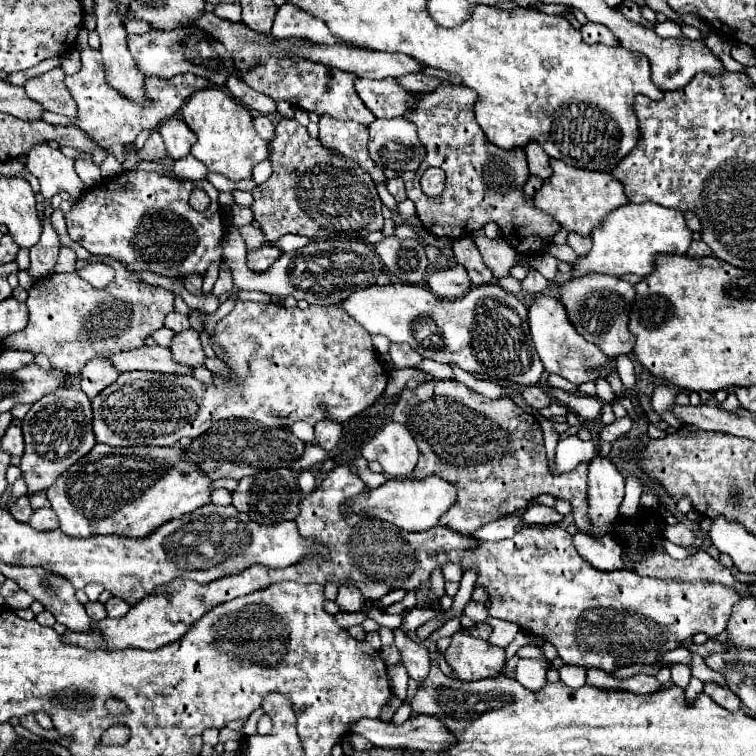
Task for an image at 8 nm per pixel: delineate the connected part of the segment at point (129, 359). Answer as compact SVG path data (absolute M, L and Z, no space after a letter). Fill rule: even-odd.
M141 346L123 354L113 354L109 356L109 360L119 372L151 370L151 372L165 372L165 374L191 374L191 368L173 362L171 352L161 346Z

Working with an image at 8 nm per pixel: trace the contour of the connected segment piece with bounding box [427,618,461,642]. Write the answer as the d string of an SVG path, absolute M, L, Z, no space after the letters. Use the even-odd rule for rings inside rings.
M454 618L444 624L441 628L439 628L437 631L433 632L429 638L427 638L427 641L430 642L437 642L438 639L442 637L451 637L453 634L455 634L459 629L461 628L461 623L459 618Z

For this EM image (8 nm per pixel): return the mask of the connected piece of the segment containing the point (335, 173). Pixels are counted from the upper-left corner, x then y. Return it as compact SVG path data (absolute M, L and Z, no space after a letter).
M281 120L275 128L275 136L271 140L271 156L273 176L259 184L253 194L251 210L255 212L255 220L261 224L263 236L267 242L281 238L283 234L299 234L313 240L327 240L327 238L355 238L363 240L369 232L383 228L383 214L381 214L381 200L371 176L359 168L359 164L345 160L343 156L327 150L317 138L311 138L309 132L299 126L297 120Z

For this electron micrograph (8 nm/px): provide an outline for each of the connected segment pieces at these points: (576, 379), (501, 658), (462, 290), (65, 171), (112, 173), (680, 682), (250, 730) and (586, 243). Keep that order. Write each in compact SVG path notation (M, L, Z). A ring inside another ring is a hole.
M535 296L535 300L529 306L529 328L545 372L559 374L575 386L581 386L585 382L597 382L599 378L605 380L613 372L613 360L601 354L601 350L595 344L587 342L581 334L577 334L557 298Z
M459 630L451 638L451 646L445 650L445 660L457 680L471 682L497 678L505 668L505 650L489 646L485 640L477 640L469 632Z
M453 266L447 270L439 270L427 276L427 286L433 290L433 294L437 294L439 298L461 298L463 294L467 294L467 290L471 288L467 270L463 266Z
M47 144L35 146L27 156L27 170L39 178L41 194L45 200L51 200L59 192L67 192L73 198L81 198L87 186L77 176L73 168L75 160L65 158L59 150L49 148Z
M109 154L109 156L105 158L105 162L103 162L103 178L115 178L115 176L119 176L121 172L123 172L121 164L117 162L117 158L115 158L113 154Z
M673 664L673 666L671 666L671 680L675 682L675 686L685 688L685 686L689 684L689 680L691 680L691 670L689 670L689 666L685 668L683 664Z
M262 708L255 710L247 719L244 726L241 728L241 732L246 736L250 737L257 733L257 723L262 716Z
M571 232L569 234L569 242L567 242L579 256L583 256L583 254L589 254L589 250L591 250L591 238L587 236L587 238L583 238L583 236L579 236L579 234L575 234L575 232Z

